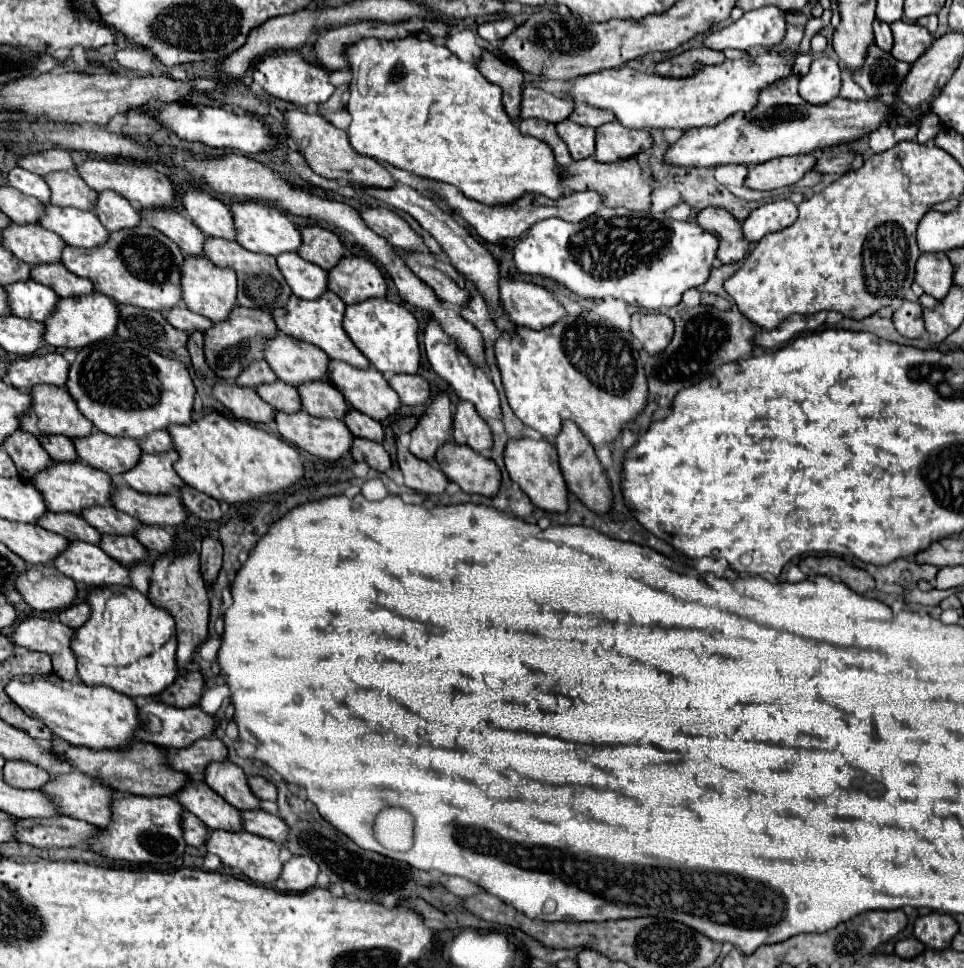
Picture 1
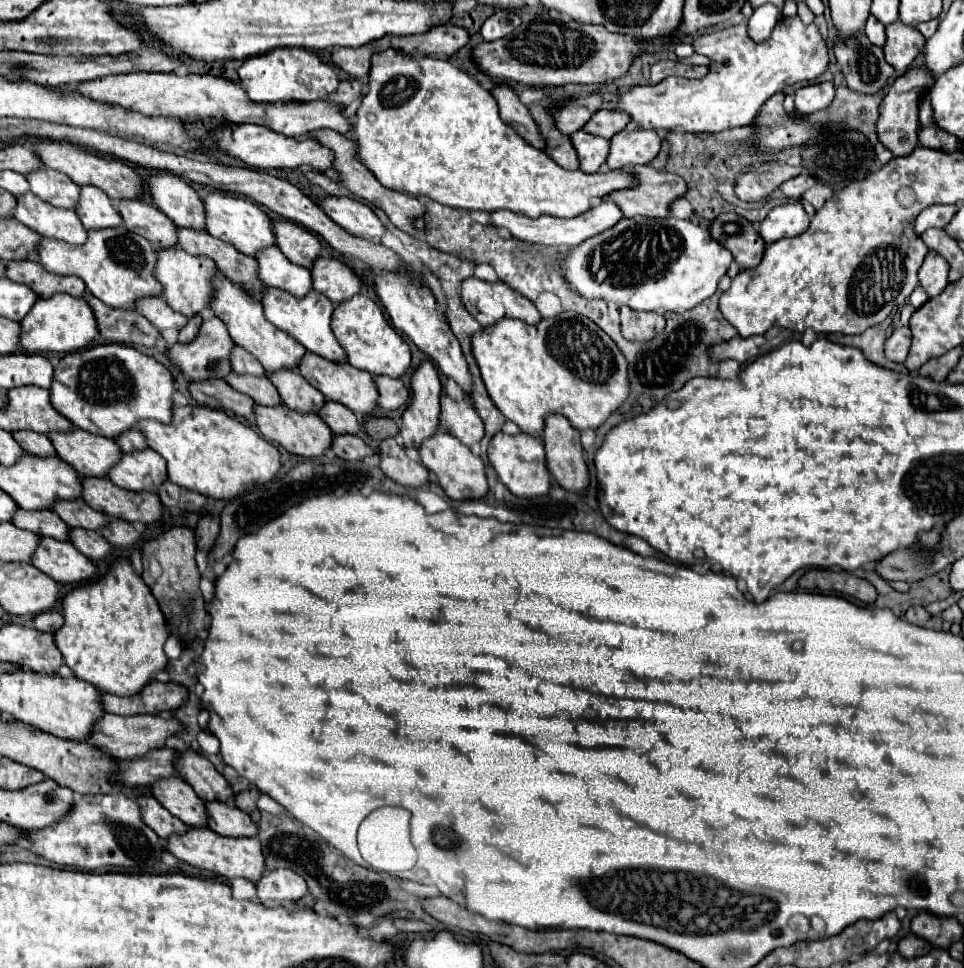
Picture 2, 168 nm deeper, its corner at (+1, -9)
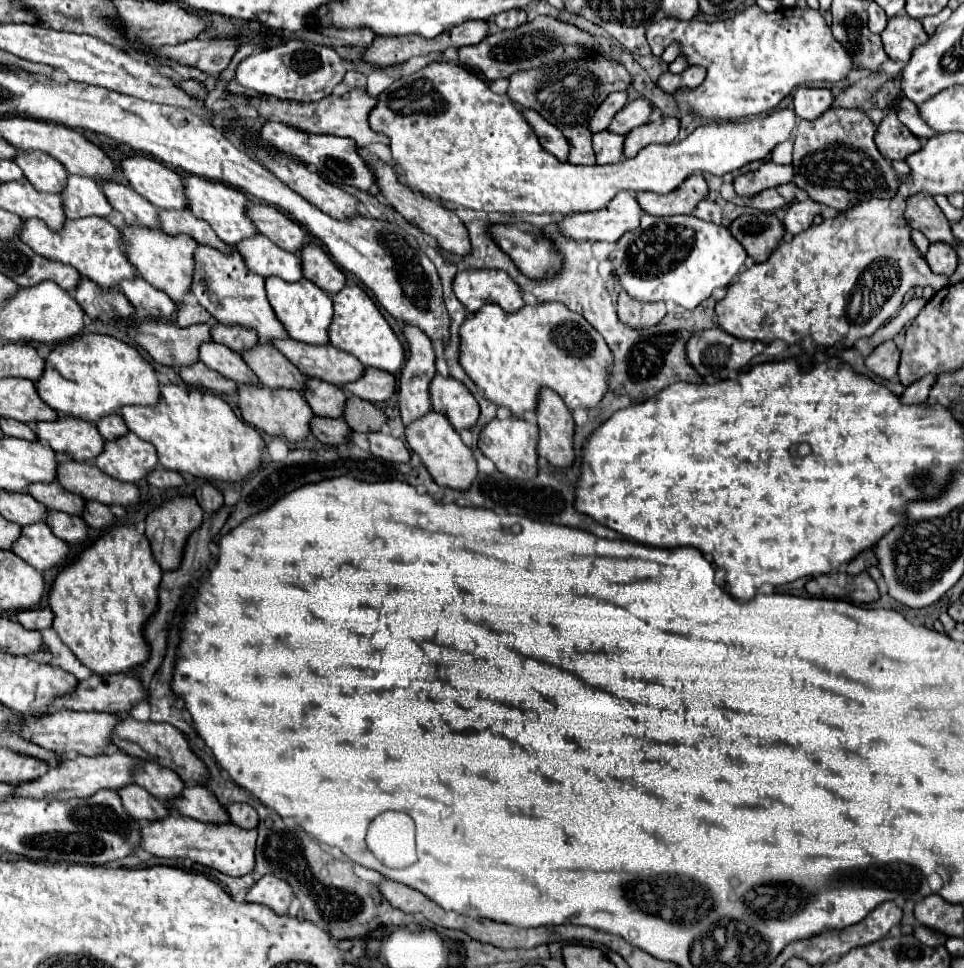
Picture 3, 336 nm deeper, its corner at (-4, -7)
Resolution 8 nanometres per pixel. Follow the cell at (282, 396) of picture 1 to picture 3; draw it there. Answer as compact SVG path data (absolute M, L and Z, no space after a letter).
M215 341L201 343L199 359L207 367L211 367L217 373L225 375L227 379L233 379L235 383L245 383L245 385L253 383L253 385L259 385L257 375L247 367L247 363L241 359L241 355L231 351L229 347L223 347L221 343L215 343Z

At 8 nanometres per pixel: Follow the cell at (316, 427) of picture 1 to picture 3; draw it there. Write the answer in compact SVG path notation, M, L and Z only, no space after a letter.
M237 385L237 399L239 399L241 417L249 425L265 431L271 437L283 437L291 443L297 443L297 441L303 441L311 433L309 423L311 423L313 411L305 403L303 395L299 395L299 391L269 389L263 385Z

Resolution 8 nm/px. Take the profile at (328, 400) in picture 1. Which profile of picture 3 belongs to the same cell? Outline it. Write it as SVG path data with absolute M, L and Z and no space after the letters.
M257 343L255 347L243 351L241 357L267 387L287 387L301 391L303 383L307 381L307 377L269 343Z

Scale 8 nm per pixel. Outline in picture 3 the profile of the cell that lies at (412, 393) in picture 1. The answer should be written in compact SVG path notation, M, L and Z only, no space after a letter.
M365 367L363 375L357 381L341 385L341 389L349 391L365 401L381 403L381 401L387 401L395 393L395 385L397 385L395 375L375 369L375 367Z

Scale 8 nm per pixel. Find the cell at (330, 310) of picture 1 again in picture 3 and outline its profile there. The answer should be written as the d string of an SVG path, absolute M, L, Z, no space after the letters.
M273 275L265 279L265 289L267 289L267 299L275 311L275 317L281 321L281 325L285 327L291 339L297 339L303 343L315 343L315 345L329 343L327 327L333 319L333 303L331 303L331 297L323 289L319 289L307 279L289 283Z

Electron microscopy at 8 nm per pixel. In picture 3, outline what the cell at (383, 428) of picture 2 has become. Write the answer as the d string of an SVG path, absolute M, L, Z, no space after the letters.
M359 397L347 399L343 419L345 419L345 423L349 425L351 431L361 431L361 433L379 431L387 421L387 417L381 409L377 409L373 403L363 401Z

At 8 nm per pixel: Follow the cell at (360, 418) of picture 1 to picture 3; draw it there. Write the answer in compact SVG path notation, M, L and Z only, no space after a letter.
M311 377L305 383L303 397L315 415L333 417L333 419L343 415L343 407L347 401L345 393L337 385L325 383L321 379L311 379Z

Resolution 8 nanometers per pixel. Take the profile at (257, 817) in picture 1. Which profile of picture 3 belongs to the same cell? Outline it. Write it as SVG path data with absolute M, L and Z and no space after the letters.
M199 785L185 787L183 795L179 795L175 803L165 803L165 807L203 823L229 823L225 807L219 805L213 793Z

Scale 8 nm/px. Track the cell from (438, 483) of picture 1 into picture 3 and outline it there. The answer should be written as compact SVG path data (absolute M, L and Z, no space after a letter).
M383 431L369 433L367 437L369 437L369 449L375 457L383 457L387 461L397 461L397 463L407 463L409 451L403 439L397 439Z

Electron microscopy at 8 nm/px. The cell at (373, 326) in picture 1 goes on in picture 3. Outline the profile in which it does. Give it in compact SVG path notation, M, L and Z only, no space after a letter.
M345 285L333 299L333 321L329 325L329 343L341 351L355 355L365 367L377 367L389 373L397 373L405 363L405 351L389 323L383 319L371 297L359 285Z

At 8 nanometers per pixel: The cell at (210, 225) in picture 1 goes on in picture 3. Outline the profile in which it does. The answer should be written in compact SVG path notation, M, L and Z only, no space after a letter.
M127 155L121 159L121 169L129 185L157 209L189 209L183 179L167 165L145 155Z

